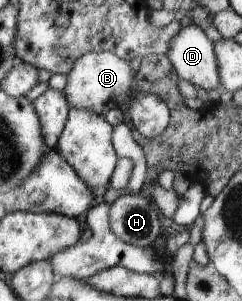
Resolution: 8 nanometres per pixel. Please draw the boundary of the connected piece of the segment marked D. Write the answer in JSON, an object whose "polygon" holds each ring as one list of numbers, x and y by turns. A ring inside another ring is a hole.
{"polygon":[[195,24,181,27,170,40,166,55,180,79,206,91,218,87,218,64,213,42,202,28]]}

